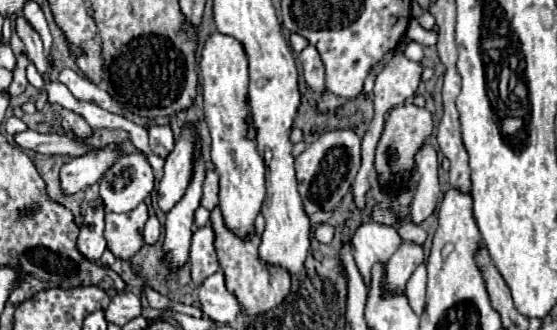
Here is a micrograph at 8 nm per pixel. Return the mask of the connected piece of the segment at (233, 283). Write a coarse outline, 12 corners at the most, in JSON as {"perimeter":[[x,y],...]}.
{"perimeter":[[210,224],[226,288],[248,314],[278,306],[290,274],[260,260],[260,236]]}

